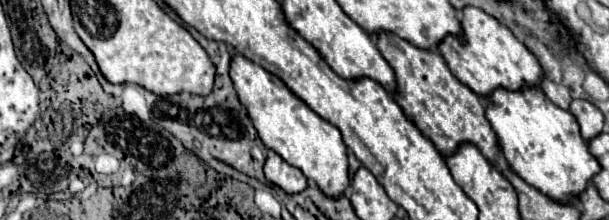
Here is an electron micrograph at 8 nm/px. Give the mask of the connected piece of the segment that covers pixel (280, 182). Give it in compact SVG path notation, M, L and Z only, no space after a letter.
M268 151L268 159L264 163L264 175L270 183L278 185L286 193L300 193L308 187L306 177L300 169L288 165L278 153Z

